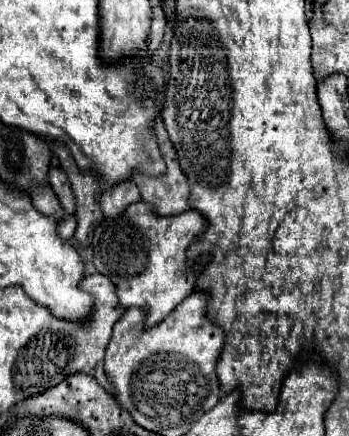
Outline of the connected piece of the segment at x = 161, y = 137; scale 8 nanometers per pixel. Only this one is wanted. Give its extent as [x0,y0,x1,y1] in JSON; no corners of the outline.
[133,121,189,215]

